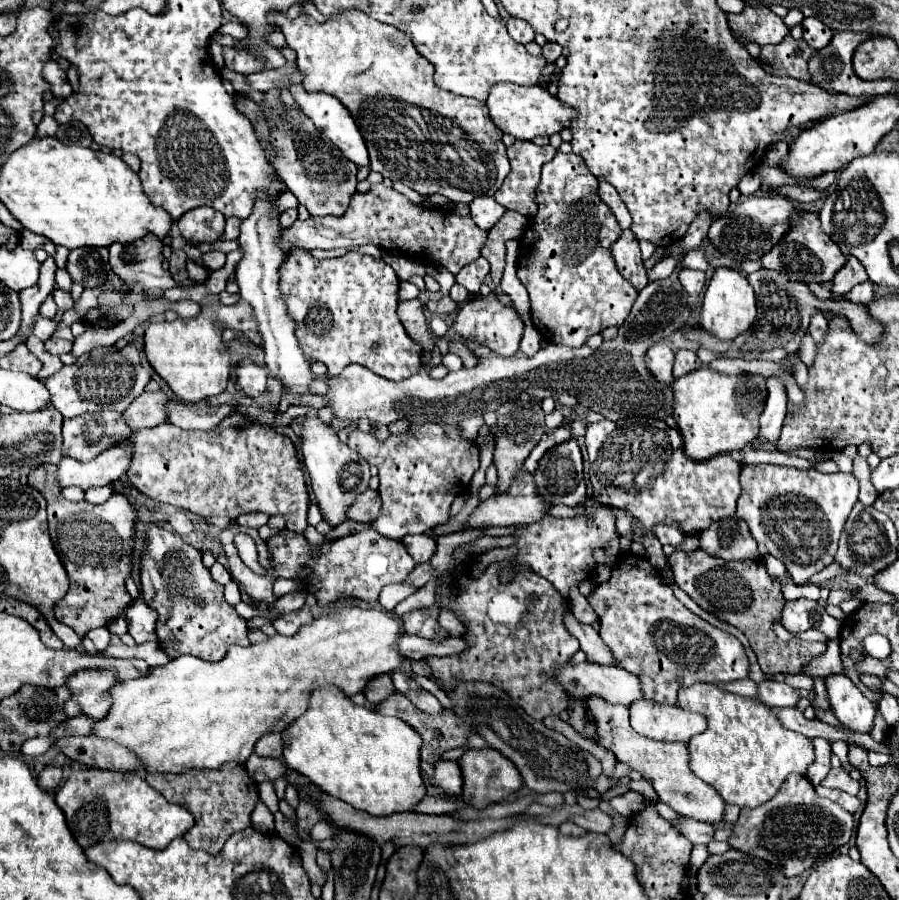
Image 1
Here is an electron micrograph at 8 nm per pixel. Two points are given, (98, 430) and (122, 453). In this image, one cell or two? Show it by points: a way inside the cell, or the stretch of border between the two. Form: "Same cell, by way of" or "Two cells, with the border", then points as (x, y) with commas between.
Two cells, with the border (65, 456), (81, 462), (92, 461), (92, 459), (95, 459), (100, 453), (103, 453), (111, 446), (132, 437)

